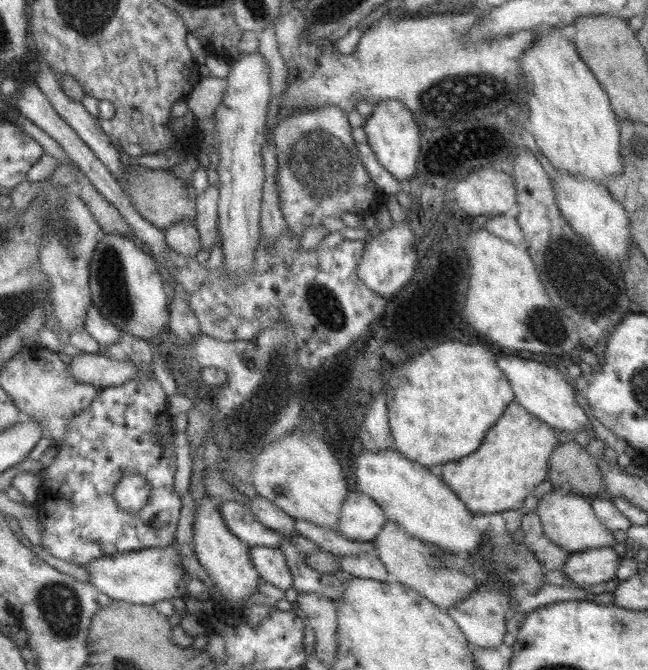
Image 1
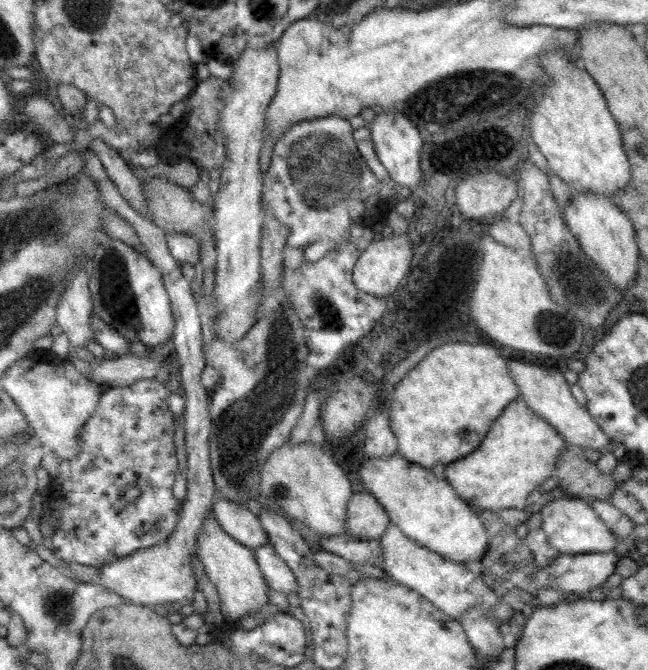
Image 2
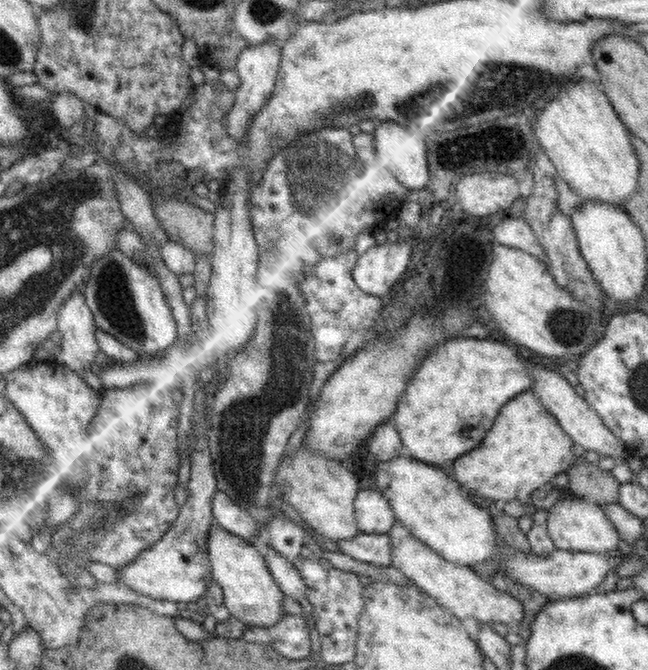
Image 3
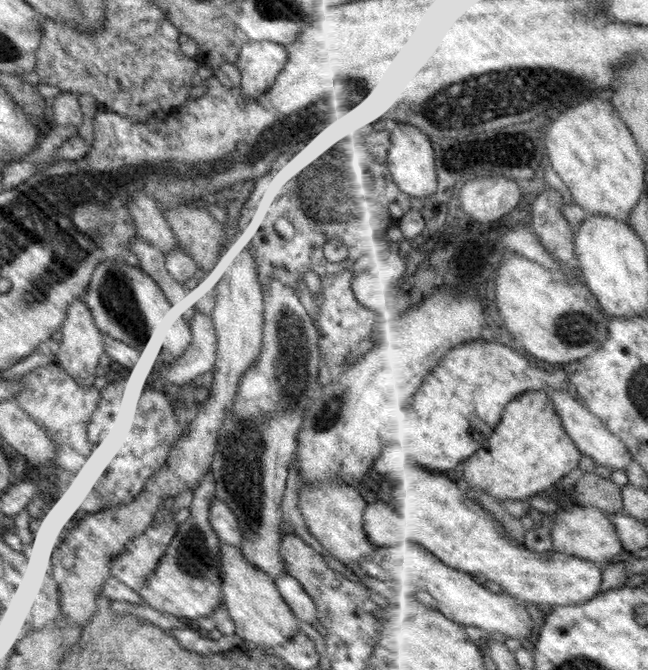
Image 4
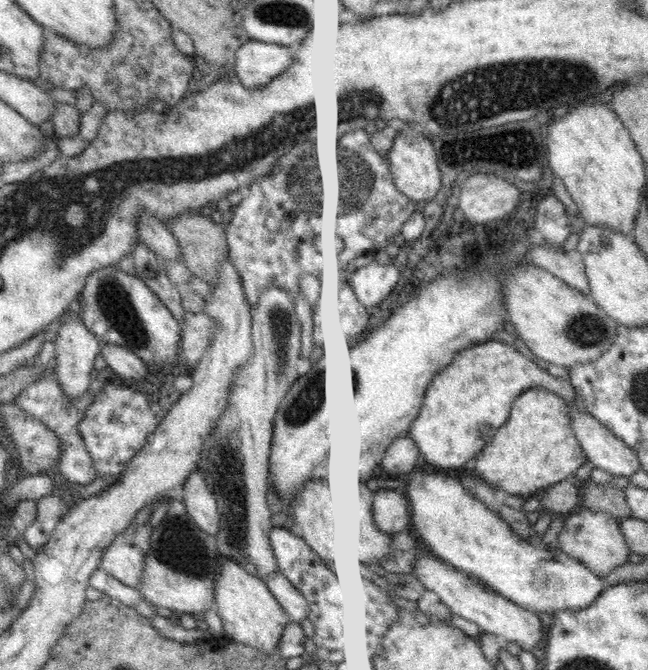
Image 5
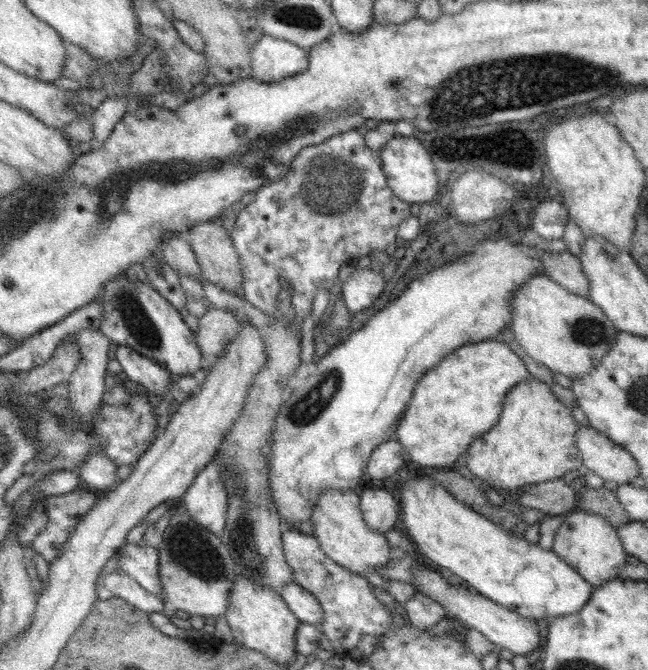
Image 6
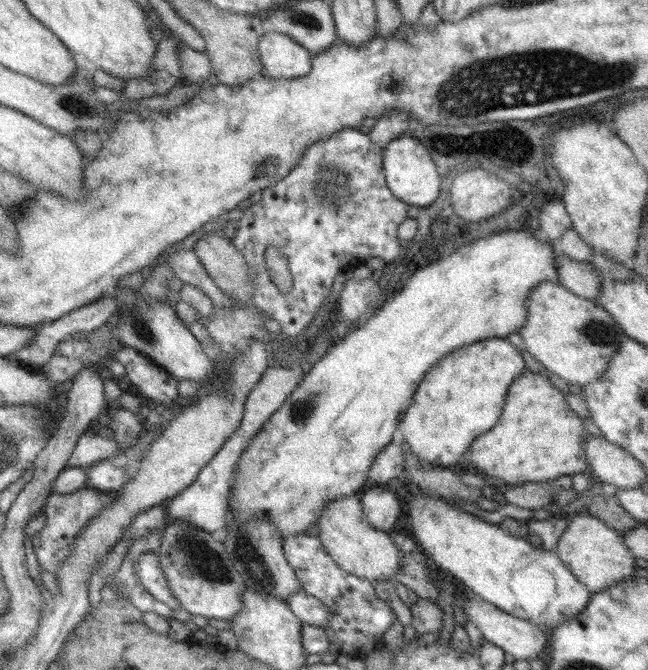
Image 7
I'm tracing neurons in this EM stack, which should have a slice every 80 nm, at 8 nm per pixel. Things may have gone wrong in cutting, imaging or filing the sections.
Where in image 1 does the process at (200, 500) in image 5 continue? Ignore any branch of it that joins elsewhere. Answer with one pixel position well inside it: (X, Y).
(244, 526)

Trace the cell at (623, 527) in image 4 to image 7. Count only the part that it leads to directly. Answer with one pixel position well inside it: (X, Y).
(642, 542)

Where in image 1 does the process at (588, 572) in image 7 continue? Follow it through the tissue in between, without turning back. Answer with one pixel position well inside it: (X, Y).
(568, 521)

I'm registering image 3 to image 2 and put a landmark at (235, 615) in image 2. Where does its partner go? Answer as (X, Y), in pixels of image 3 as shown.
(238, 611)

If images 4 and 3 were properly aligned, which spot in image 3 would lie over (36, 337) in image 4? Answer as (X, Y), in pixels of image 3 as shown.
(37, 340)

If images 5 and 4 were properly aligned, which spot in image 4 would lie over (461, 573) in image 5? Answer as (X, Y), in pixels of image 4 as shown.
(457, 574)

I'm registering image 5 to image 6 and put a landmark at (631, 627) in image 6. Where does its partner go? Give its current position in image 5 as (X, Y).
(639, 627)

